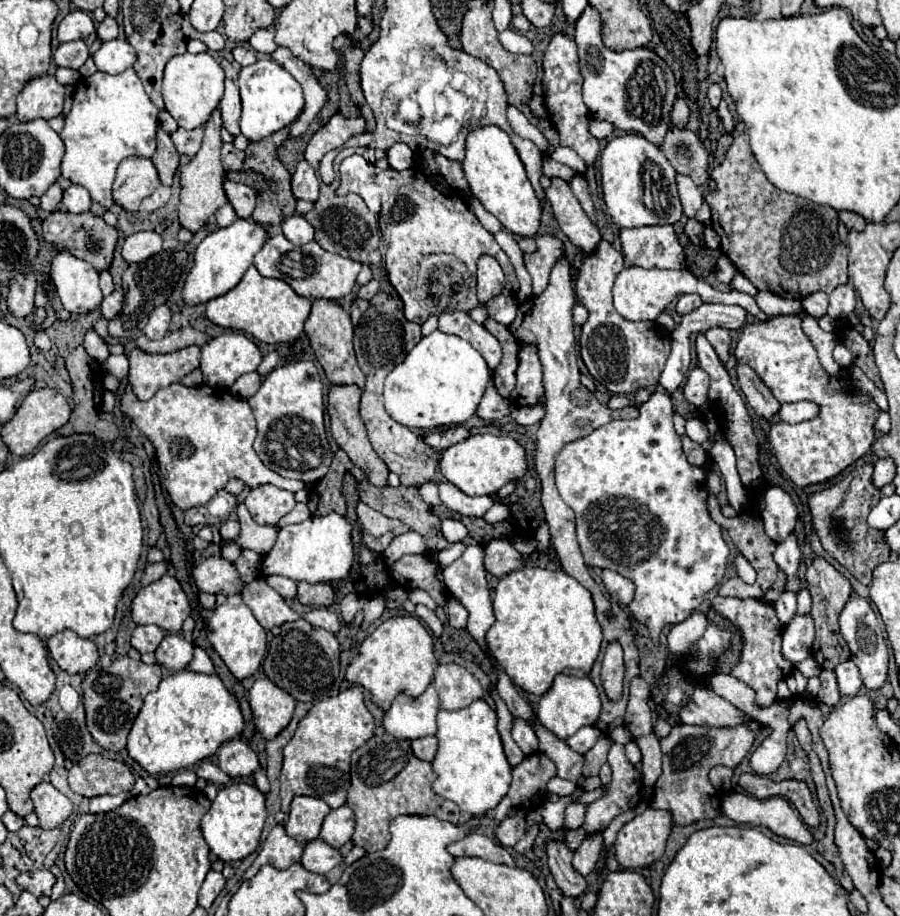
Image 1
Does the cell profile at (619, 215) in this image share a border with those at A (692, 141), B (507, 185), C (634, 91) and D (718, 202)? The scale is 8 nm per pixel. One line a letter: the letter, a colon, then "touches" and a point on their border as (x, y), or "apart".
A: touches (667, 159)
B: apart
C: touches (643, 136)
D: apart

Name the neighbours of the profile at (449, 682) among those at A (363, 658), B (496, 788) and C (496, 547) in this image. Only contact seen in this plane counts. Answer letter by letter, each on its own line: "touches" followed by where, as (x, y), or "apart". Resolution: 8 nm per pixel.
A: touches (433, 673)
B: touches (462, 706)
C: apart

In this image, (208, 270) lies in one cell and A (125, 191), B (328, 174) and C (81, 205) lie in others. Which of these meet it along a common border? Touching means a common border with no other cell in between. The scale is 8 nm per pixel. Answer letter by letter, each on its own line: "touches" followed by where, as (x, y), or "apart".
A: apart
B: apart
C: apart

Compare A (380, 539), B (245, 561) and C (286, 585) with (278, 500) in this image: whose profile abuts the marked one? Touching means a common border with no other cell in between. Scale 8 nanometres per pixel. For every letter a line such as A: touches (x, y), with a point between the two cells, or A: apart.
A: apart
B: apart
C: apart

